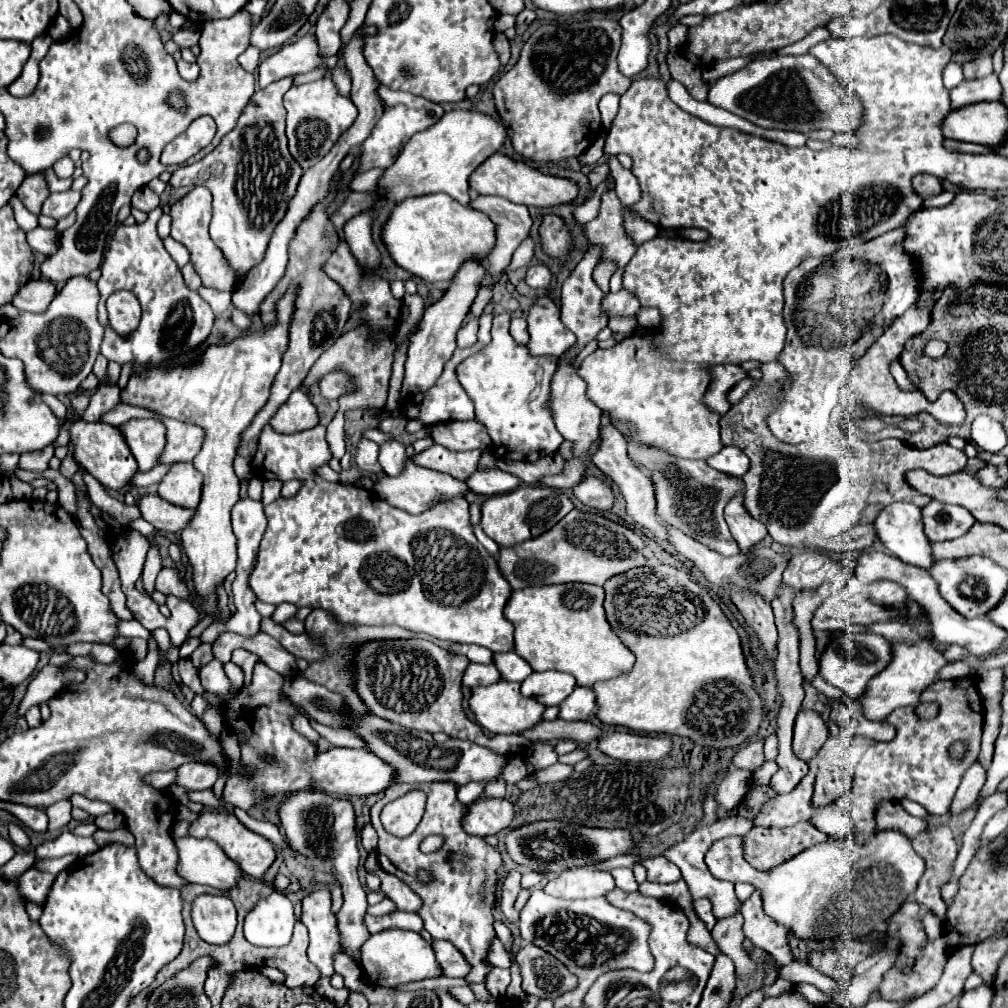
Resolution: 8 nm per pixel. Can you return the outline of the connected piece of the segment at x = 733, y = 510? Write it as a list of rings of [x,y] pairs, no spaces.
[[[742,492],[732,496],[732,500],[726,504],[724,518],[726,518],[728,526],[730,526],[732,536],[736,538],[738,546],[744,552],[748,552],[754,544],[758,544],[768,534],[762,522],[748,516],[748,512],[746,512],[746,508],[742,504]]]

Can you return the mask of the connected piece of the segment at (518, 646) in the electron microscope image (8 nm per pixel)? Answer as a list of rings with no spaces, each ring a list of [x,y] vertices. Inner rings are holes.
[[[558,584],[514,590],[504,606],[504,616],[514,626],[514,650],[534,670],[560,670],[576,678],[578,686],[592,686],[600,680],[616,678],[634,666],[634,654],[616,638],[604,618],[604,590],[594,584]]]

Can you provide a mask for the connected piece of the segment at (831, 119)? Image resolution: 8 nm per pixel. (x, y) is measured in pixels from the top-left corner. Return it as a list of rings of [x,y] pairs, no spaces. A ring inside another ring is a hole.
[[[810,54],[754,60],[746,68],[710,84],[708,102],[756,126],[796,130],[802,134],[820,128],[854,134],[862,116],[858,96],[838,84],[838,80]]]

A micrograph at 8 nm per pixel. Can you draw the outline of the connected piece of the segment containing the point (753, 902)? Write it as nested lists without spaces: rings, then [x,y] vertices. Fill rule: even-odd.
[[[758,890],[742,903],[741,914],[744,918],[743,932],[746,938],[763,950],[778,952],[780,966],[792,962],[792,950],[786,944],[788,932],[774,920],[768,920],[768,916],[762,912],[762,900]]]

